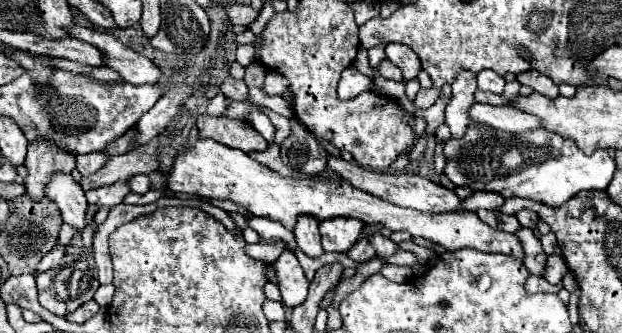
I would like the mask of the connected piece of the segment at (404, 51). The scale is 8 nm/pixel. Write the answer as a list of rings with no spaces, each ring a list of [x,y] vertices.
[[[391,42],[385,48],[385,52],[387,52],[387,58],[401,68],[405,82],[417,78],[417,74],[421,70],[421,62],[419,62],[419,56],[409,46],[405,46],[405,44],[393,44]]]

